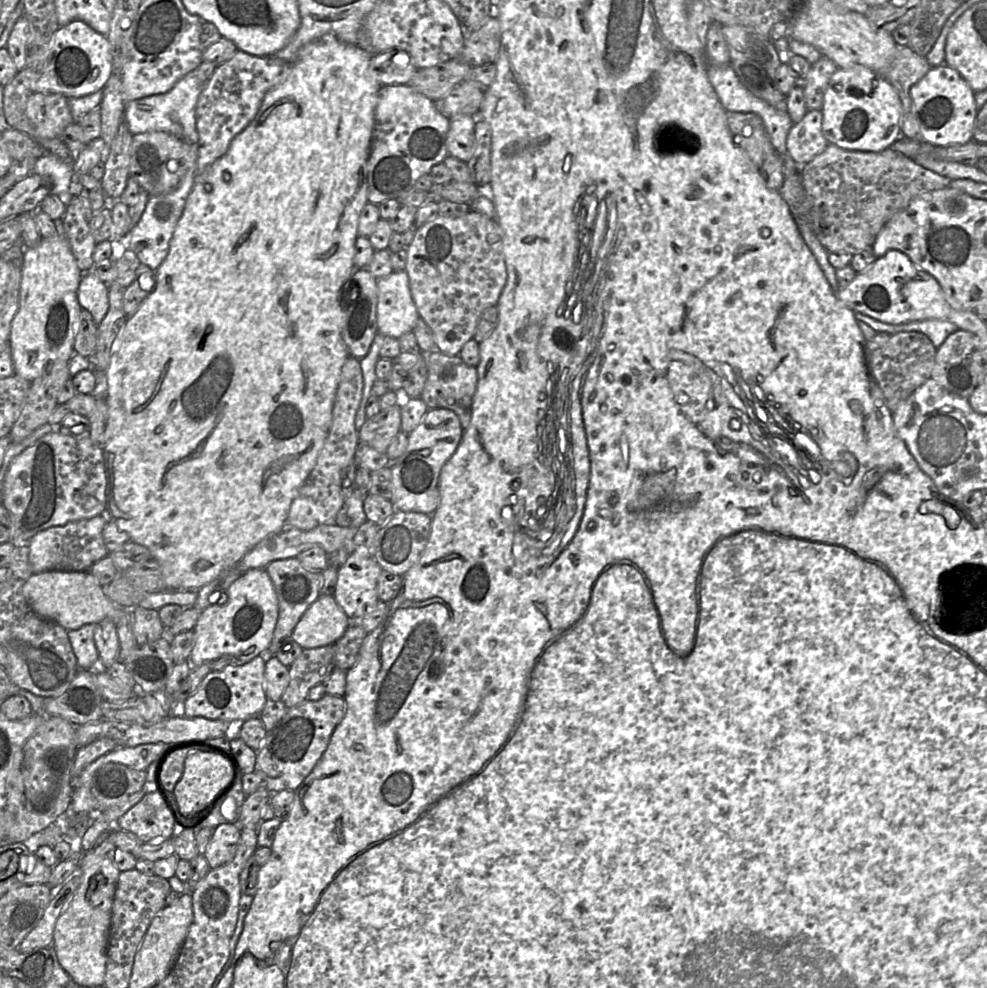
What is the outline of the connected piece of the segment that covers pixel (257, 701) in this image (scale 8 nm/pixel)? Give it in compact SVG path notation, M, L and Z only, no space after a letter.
M256 656L243 665L228 665L211 671L202 680L197 690L180 706L180 714L186 717L204 717L239 724L261 713L266 701L264 672L266 660Z

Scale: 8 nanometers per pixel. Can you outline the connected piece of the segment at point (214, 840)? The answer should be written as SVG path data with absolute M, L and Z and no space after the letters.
M220 824L213 830L204 857L210 869L229 863L235 856L241 832L238 824Z

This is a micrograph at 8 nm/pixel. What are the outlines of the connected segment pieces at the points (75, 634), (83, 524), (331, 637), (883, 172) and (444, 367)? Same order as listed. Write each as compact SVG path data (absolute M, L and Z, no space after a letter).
M96 623L85 624L79 629L68 631L78 670L95 669L99 666L99 653L94 641L96 625Z
M106 513L89 519L53 526L35 534L28 542L29 561L34 573L43 571L89 571L94 563L108 555L103 541Z
M320 595L302 615L290 638L303 649L334 644L351 622L333 595Z
M828 145L812 161L799 166L802 186L811 199L811 229L829 253L846 252L855 255L871 248L880 230L894 214L905 209L915 197L945 188L951 181L892 148L870 152L845 150L836 145Z
M434 349L426 354L428 376L421 394L429 409L446 408L452 410L459 418L461 427L466 430L470 424L472 401L476 392L477 369L464 363L459 355L447 355Z

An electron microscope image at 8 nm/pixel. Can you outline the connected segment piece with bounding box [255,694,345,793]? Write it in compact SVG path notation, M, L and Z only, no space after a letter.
M325 694L320 700L306 699L295 707L287 708L276 726L267 732L256 752L255 771L261 775L263 785L271 793L296 790L322 757L344 715L344 697L329 694Z

